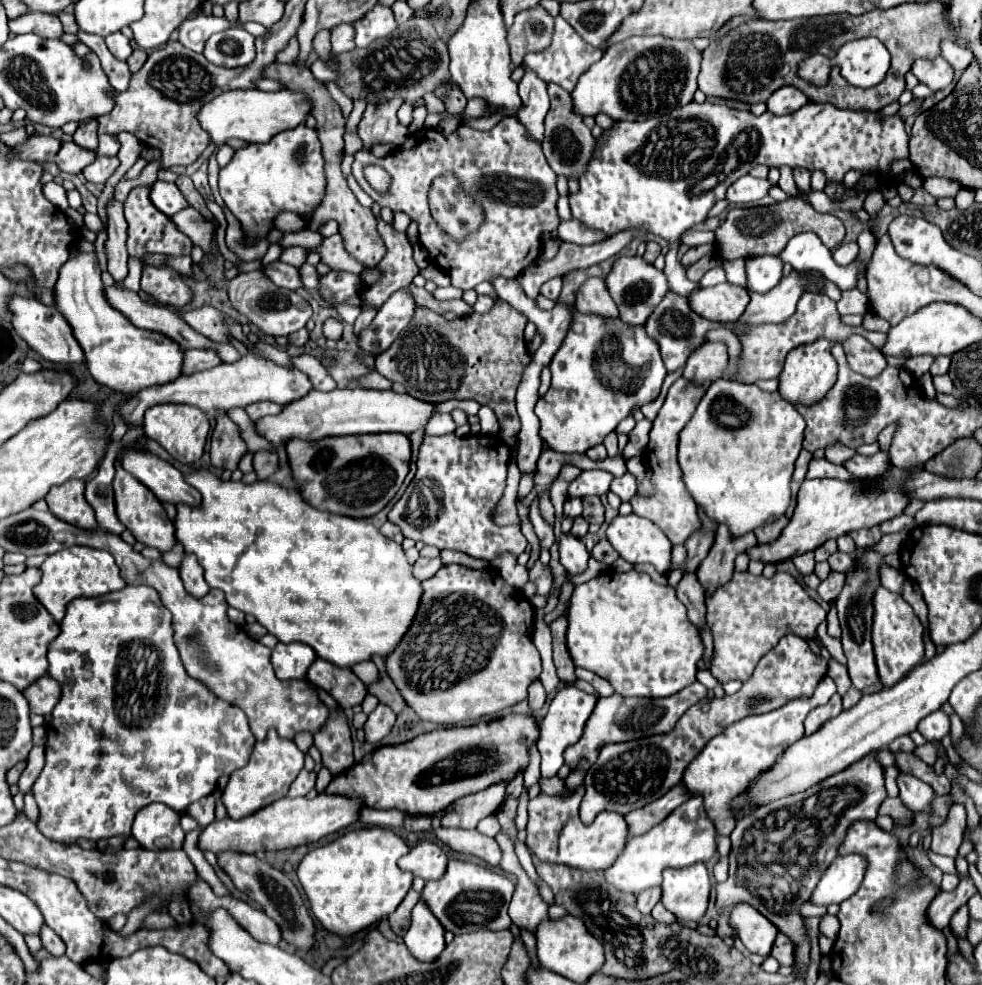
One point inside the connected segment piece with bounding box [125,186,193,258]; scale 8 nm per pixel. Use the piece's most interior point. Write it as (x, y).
(149, 230)

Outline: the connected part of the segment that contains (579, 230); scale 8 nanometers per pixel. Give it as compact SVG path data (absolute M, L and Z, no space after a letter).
M561 220L559 224L559 236L563 242L573 242L573 244L597 244L607 240L607 236L599 230L591 230L579 220Z

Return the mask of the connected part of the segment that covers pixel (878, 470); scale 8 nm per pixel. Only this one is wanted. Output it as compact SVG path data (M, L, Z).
M877 452L873 456L855 454L851 460L845 462L845 466L855 476L861 476L863 480L871 480L875 476L883 476L893 464L891 464L891 458L887 452Z

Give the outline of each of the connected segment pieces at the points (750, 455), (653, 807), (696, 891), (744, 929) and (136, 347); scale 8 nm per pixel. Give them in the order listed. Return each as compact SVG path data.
M715 380L709 390L705 392L705 396L701 398L695 414L691 416L691 420L687 422L687 426L681 430L679 434L679 466L683 468L683 480L685 486L689 490L689 494L693 496L693 500L703 506L705 514L709 518L713 518L719 524L727 524L729 530L735 536L741 536L745 532L755 530L757 526L763 526L767 522L773 522L775 518L779 518L781 514L785 514L789 502L791 502L791 490L789 490L789 482L791 482L791 472L793 472L793 464L797 460L797 456L801 452L801 442L803 442L803 428L805 428L805 420L801 418L801 414L797 412L797 408L793 404L789 404L787 400L783 400L779 396L779 392L763 392L759 390L755 384L741 384L741 382L733 382L733 380Z
M677 784L663 798L659 798L659 800L651 802L651 804L647 804L643 808L637 808L637 810L625 814L625 822L629 824L627 826L629 838L649 832L649 828L653 828L655 824L659 824L661 820L665 820L667 814L671 814L685 800L687 800L687 792L683 788L683 784Z
M695 862L681 870L663 872L661 904L679 920L697 922L703 918L709 902L709 874L703 862Z
M737 904L731 912L729 922L737 930L743 944L753 954L759 954L765 958L771 954L771 948L779 930L759 910L751 908L749 904Z
M79 254L77 258L69 258L61 266L59 280L53 290L53 306L73 328L73 336L85 352L87 368L99 384L117 392L135 394L141 388L165 384L181 374L183 350L173 340L157 332L135 328L119 310L111 308L95 254Z

